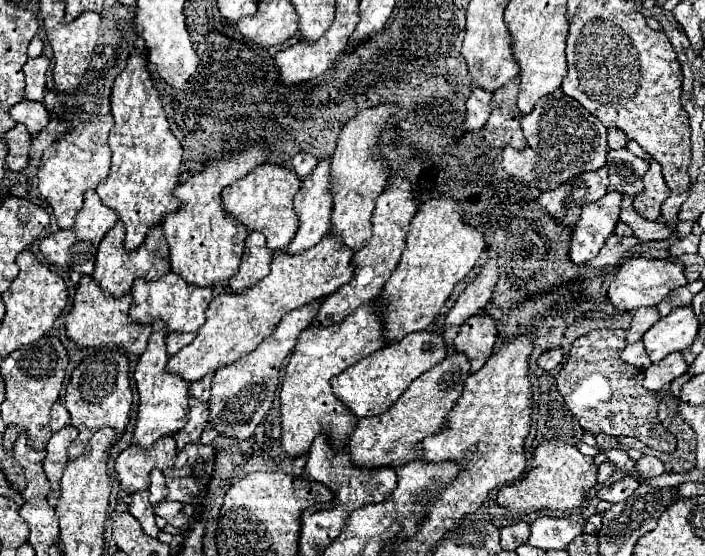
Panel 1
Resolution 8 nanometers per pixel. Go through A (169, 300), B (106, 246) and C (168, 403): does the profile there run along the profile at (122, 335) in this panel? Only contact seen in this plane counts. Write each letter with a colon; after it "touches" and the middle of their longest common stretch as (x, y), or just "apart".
A: touches (131, 317)
B: touches (107, 290)
C: touches (147, 340)

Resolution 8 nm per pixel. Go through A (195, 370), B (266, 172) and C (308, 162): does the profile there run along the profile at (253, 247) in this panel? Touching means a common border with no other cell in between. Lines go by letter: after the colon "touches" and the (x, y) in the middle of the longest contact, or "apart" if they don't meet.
A: touches (258, 280)
B: touches (264, 237)
C: apart

